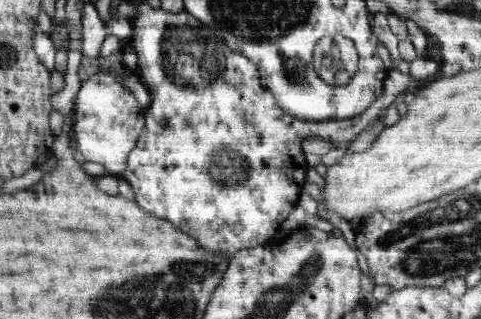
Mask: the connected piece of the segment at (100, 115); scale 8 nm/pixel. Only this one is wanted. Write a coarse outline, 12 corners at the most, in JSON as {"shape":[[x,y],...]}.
{"shape":[[114,70],[82,81],[71,132],[86,162],[121,176],[143,130]]}

